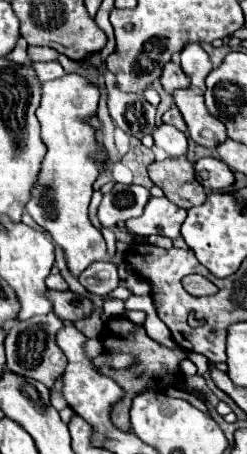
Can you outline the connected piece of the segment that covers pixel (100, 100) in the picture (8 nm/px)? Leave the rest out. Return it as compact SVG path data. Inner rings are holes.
M77 72L51 82L43 82L41 106L37 108L37 118L41 124L41 140L47 146L47 154L41 162L41 172L31 190L31 200L27 202L25 210L39 226L43 226L53 236L55 244L59 244L65 250L67 266L73 276L79 276L95 260L107 260L105 238L101 230L93 228L87 214L93 189L99 190L104 184L113 180L113 168L119 157L114 141L116 126L109 115L107 98L107 93L101 89L99 80L97 76L93 76L93 72L87 74ZM95 114L103 125L103 144L97 140L97 130L93 130L89 122L85 122ZM103 145L108 159L101 171Z

